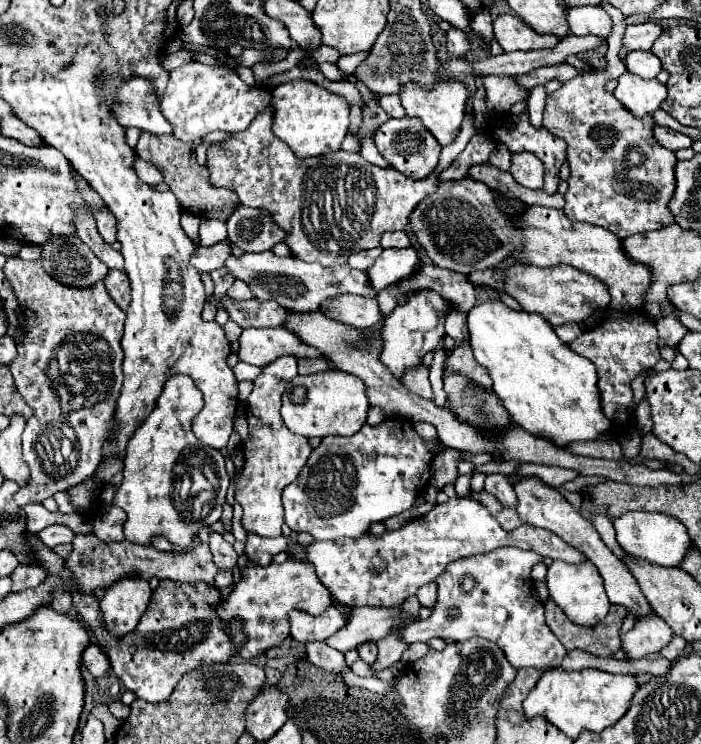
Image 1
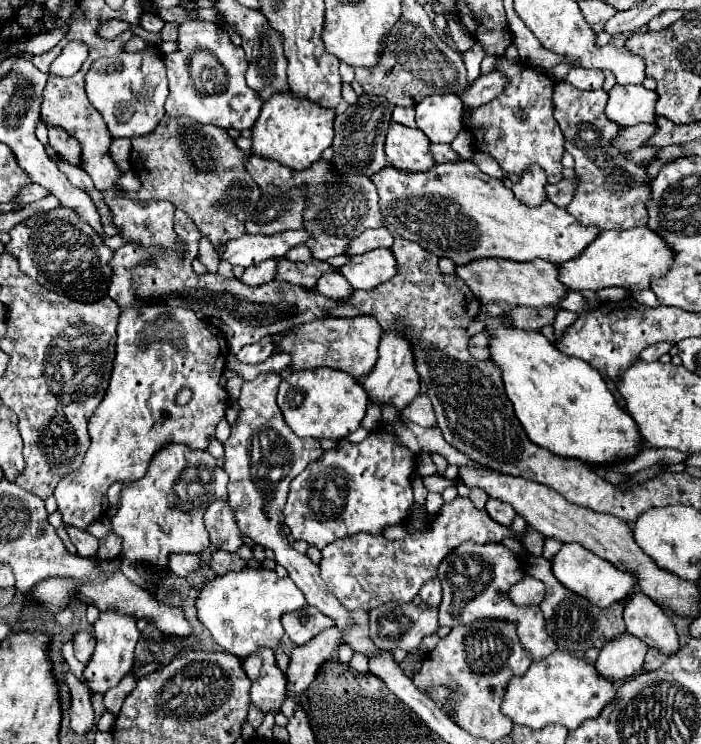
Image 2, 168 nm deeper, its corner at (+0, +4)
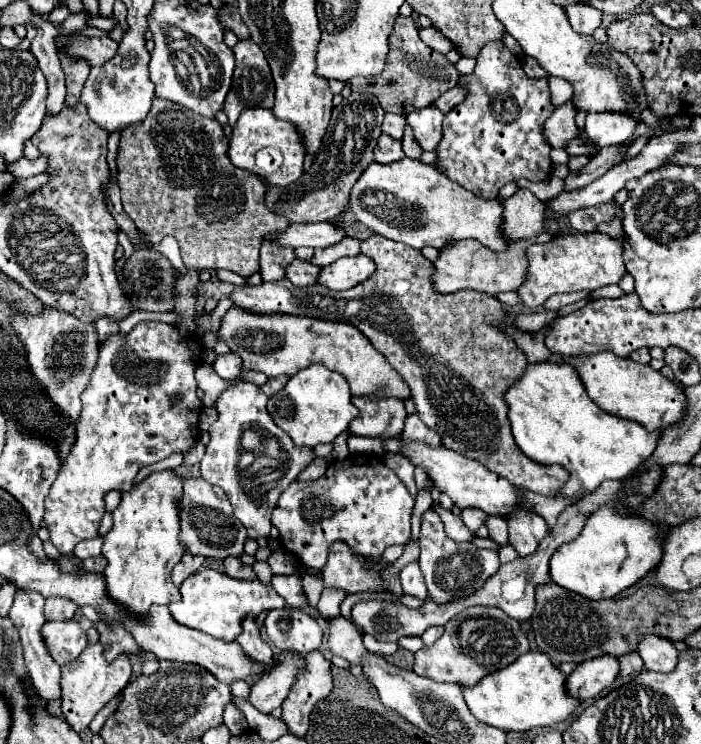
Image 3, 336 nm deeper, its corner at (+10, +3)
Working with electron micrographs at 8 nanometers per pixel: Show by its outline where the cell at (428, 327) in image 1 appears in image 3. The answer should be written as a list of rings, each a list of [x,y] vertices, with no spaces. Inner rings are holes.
[[[353,397],[353,405],[359,409],[357,419],[351,421],[351,435],[389,439],[401,433],[403,419],[407,415],[405,405],[397,397]]]

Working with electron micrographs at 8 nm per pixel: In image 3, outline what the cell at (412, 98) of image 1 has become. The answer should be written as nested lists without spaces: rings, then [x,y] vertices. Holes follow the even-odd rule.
[[[433,105],[411,111],[407,115],[407,125],[411,125],[415,139],[419,141],[423,151],[435,151],[437,149],[441,135],[443,135],[443,117],[445,117],[445,113],[441,113]]]

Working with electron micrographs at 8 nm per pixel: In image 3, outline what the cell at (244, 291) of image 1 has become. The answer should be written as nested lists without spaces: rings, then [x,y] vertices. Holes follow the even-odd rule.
[[[263,243],[261,245],[261,259],[259,259],[261,279],[263,281],[285,279],[285,269],[293,259],[295,259],[293,249],[277,247],[277,243]]]

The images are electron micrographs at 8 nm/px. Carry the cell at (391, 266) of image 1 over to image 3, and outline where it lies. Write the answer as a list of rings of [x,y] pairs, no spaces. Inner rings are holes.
[[[367,255],[341,257],[337,263],[321,269],[319,283],[333,291],[345,291],[363,283],[373,273],[375,273],[375,263],[371,257]]]

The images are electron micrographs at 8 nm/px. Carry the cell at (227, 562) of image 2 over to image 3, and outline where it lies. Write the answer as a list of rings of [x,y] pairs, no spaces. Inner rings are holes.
[[[227,557],[223,561],[223,567],[225,567],[225,573],[235,579],[255,579],[255,573],[251,571],[251,567],[243,565],[241,559],[237,559],[237,557]]]

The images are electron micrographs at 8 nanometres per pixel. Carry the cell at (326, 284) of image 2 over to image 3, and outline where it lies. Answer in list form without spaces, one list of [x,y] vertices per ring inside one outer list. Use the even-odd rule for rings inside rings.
[[[295,259],[289,267],[287,267],[287,275],[289,281],[297,287],[309,287],[309,285],[315,285],[317,283],[317,277],[321,273],[321,267],[313,265],[313,263],[305,263],[305,261],[299,261]]]

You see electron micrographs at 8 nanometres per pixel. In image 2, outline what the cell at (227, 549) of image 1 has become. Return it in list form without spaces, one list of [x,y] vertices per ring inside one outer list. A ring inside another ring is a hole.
[[[215,500],[205,512],[205,526],[211,544],[225,552],[237,552],[243,546],[243,532],[235,522],[235,514],[227,500]]]

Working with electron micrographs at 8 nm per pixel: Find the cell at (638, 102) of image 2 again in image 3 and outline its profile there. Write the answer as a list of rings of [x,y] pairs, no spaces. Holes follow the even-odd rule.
[[[623,111],[589,113],[585,121],[585,133],[591,143],[597,143],[599,147],[607,147],[607,145],[619,145],[631,139],[637,125],[639,125],[639,119]]]

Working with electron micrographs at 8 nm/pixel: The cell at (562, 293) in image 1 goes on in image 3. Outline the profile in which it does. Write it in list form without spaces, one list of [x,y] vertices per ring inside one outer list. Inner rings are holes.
[[[542,233],[528,240],[519,241],[509,251],[495,253],[487,247],[481,247],[481,243],[453,243],[453,247],[447,247],[439,253],[439,259],[435,261],[435,287],[441,293],[453,293],[459,289],[473,289],[487,293],[491,297],[497,297],[505,291],[519,291],[519,287],[527,279],[527,255],[526,249],[533,244],[546,243],[553,239],[549,233]]]

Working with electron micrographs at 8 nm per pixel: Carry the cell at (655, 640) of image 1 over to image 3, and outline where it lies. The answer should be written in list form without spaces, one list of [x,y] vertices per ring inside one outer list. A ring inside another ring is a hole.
[[[599,655],[577,665],[577,669],[567,677],[569,693],[579,699],[591,699],[607,689],[619,675],[617,655]]]

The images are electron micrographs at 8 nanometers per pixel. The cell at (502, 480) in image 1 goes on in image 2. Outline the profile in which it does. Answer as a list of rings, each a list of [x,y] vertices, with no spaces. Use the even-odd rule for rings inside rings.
[[[487,500],[487,508],[485,510],[501,526],[511,526],[511,522],[515,518],[515,510],[509,504],[499,502],[499,500]]]

